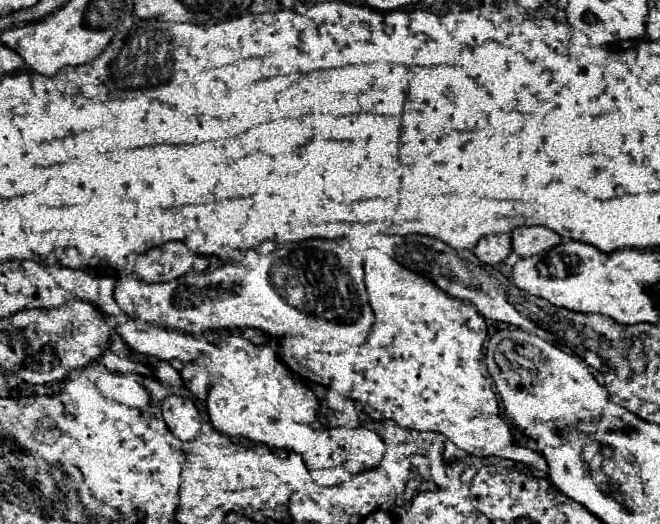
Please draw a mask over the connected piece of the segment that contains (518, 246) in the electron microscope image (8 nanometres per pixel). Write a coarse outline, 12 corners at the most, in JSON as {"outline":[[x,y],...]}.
{"outline":[[517,226],[509,232],[511,250],[531,256],[561,238],[543,226]]}

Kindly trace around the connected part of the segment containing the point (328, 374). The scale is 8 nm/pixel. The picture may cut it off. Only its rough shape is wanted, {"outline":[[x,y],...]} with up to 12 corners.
{"outline":[[385,252],[357,352],[277,358],[371,418],[545,472],[477,364],[485,320]]}

